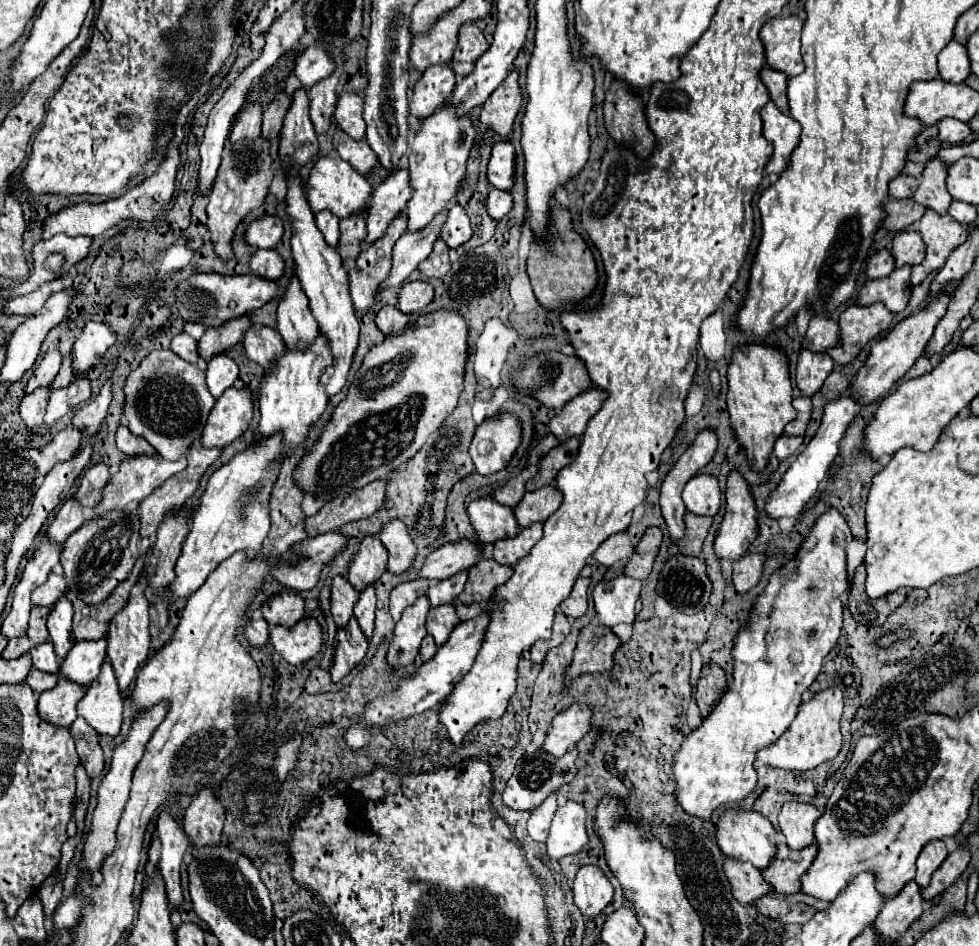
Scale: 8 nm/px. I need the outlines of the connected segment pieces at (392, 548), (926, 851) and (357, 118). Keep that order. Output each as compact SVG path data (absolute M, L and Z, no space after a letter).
M400 520L386 522L380 532L380 540L388 550L388 570L394 574L408 570L416 556L416 546L414 546L404 522L400 522Z
M932 840L922 848L922 854L918 856L916 861L916 884L926 888L930 884L930 876L932 872L946 860L948 850L946 844L942 840Z
M352 92L338 94L334 120L352 138L364 138L366 124L362 118L362 98L358 94L352 94Z

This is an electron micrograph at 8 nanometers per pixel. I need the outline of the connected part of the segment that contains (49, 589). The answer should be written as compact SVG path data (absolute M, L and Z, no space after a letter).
M50 572L48 580L32 592L30 600L36 606L52 606L64 592L66 592L64 576L56 576L54 572Z

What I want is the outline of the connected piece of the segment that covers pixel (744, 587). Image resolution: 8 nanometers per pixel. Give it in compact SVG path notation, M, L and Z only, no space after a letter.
M746 554L732 564L732 570L734 570L732 582L734 582L734 588L738 594L744 594L758 584L758 580L762 576L764 560L766 560L764 554Z

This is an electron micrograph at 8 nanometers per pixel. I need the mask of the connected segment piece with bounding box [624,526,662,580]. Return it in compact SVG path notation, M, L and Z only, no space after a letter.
M654 526L648 528L644 532L644 536L640 538L640 542L636 544L634 554L630 556L628 564L624 566L624 574L638 578L638 580L646 580L650 570L652 570L652 564L654 564L654 558L658 554L660 544L662 544L660 528L654 528Z

